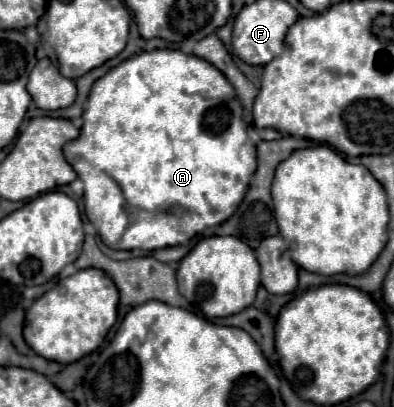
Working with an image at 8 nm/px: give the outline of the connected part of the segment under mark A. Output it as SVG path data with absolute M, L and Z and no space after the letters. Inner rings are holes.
M177 49L143 51L139 55L129 57L121 65L117 65L115 69L105 73L101 79L97 79L93 83L89 99L87 99L87 107L85 107L85 113L83 113L81 135L75 141L69 141L63 147L63 155L69 161L69 165L75 169L79 179L83 181L83 187L85 187L85 215L95 225L101 241L107 247L113 247L116 250L142 249L151 252L156 249L176 246L177 244L186 245L193 237L202 234L205 227L215 227L223 223L223 221L227 221L235 213L239 203L243 201L249 179L257 169L255 145L251 143L251 139L247 135L247 125L241 119L241 115L243 115L243 107L241 107L241 103L239 103L239 99L235 95L233 85L227 81L227 77L223 77L223 73L219 73L219 69L215 69L211 63L207 63L207 61L195 57L195 55L187 55L183 51L177 51ZM185 209L193 209L191 211L193 221L185 219L185 215L187 215Z

